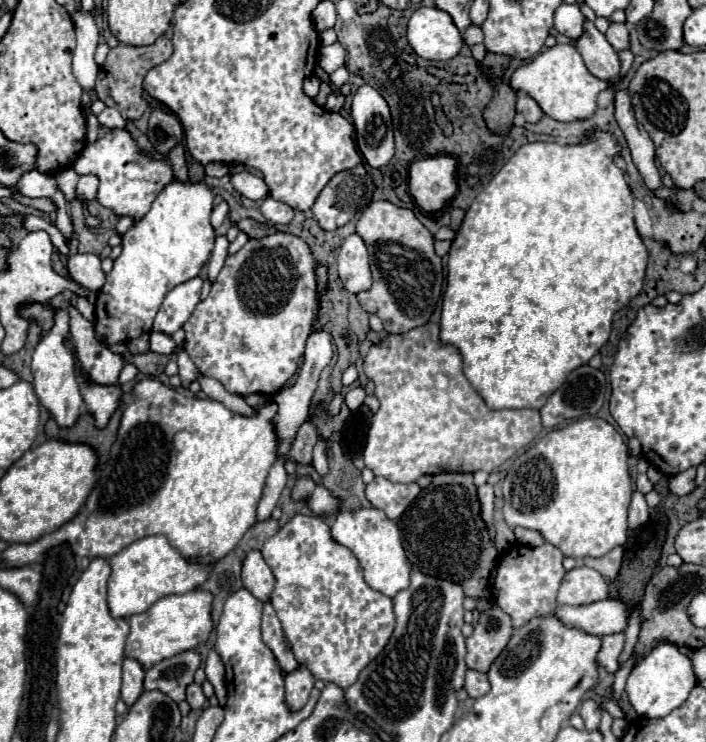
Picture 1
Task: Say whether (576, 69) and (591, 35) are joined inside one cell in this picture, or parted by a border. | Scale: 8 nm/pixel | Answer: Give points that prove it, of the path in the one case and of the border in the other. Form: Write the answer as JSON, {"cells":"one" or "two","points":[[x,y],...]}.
{"cells":"two","points":[[573,42],[576,50],[584,59],[586,68],[594,76],[602,80],[608,80],[611,87]]}

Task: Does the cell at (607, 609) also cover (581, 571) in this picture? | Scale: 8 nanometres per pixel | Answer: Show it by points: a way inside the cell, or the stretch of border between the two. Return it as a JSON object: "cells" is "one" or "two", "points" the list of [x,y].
{"cells":"two","points":[[559,605],[583,606],[586,604],[593,604],[594,602],[599,602],[600,600],[605,600],[607,597],[609,597]]}

